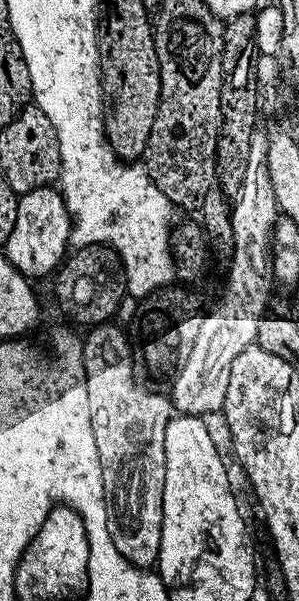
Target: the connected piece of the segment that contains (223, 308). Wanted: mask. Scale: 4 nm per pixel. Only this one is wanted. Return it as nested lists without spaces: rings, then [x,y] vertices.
[[[257,129],[253,141],[249,141],[249,157],[245,165],[245,177],[239,194],[234,196],[231,209],[233,221],[233,245],[229,252],[231,268],[227,271],[227,288],[223,300],[199,320],[197,341],[191,343],[191,352],[169,390],[172,408],[181,415],[207,417],[210,411],[222,412],[225,389],[229,389],[229,369],[237,361],[237,353],[252,346],[259,338],[259,323],[268,314],[267,302],[271,299],[271,256],[275,224],[280,218],[279,202],[273,193],[273,181],[269,177],[267,154],[268,132]]]

